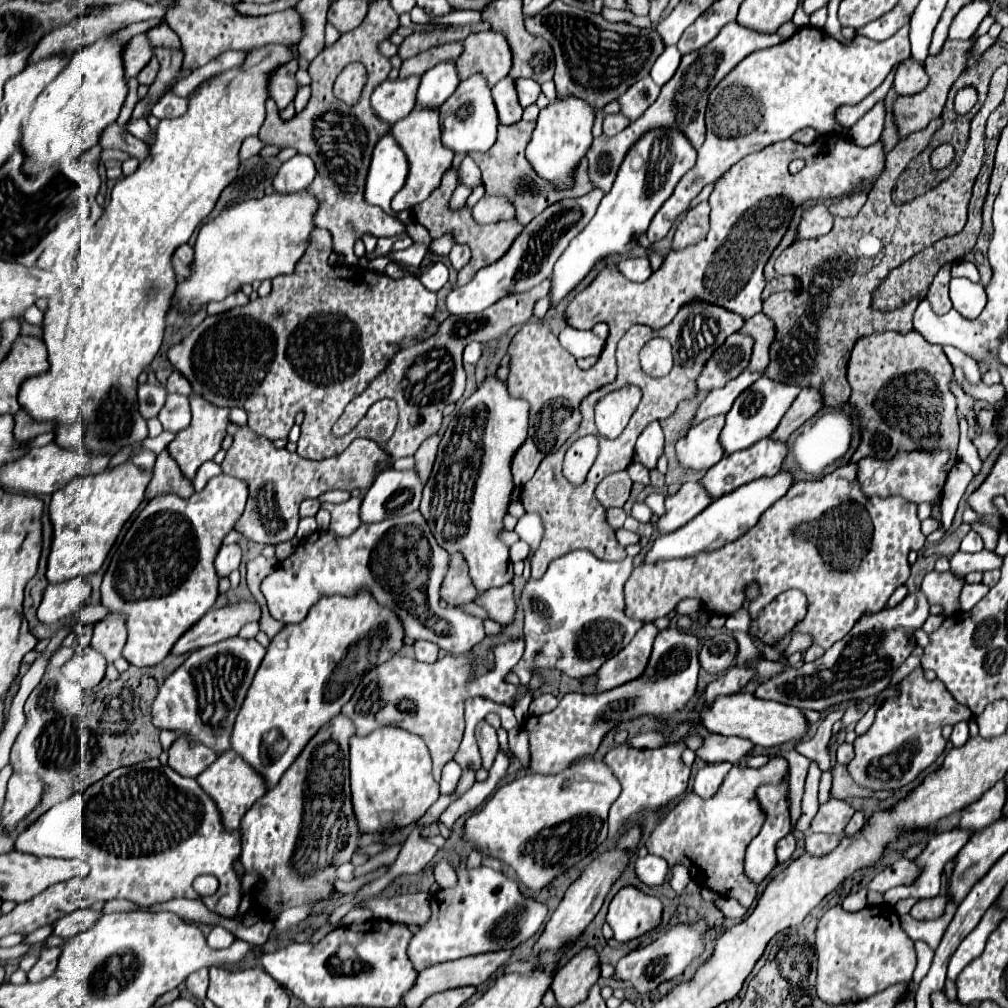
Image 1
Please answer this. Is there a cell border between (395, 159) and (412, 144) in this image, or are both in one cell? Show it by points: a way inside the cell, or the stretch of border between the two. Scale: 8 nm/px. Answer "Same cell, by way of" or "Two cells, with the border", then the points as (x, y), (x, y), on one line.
Two cells, with the border (391, 134), (395, 141), (403, 148), (409, 164), (409, 174), (405, 186), (402, 191), (399, 191), (398, 195), (395, 195), (390, 204), (393, 214)

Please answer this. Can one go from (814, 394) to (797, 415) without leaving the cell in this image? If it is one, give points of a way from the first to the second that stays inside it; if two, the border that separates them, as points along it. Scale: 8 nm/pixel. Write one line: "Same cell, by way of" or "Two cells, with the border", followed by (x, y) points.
Same cell, by way of (805, 405)

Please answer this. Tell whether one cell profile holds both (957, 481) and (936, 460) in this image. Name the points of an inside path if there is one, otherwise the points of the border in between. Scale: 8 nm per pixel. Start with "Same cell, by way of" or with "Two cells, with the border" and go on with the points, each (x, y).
Two cells, with the border (941, 524), (942, 494), (944, 493), (944, 486), (946, 486), (948, 474), (950, 474), (950, 472), (952, 471), (952, 465)

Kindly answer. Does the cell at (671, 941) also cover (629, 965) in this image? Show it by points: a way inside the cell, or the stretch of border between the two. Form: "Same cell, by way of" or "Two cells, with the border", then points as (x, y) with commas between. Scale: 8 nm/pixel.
Same cell, by way of (630, 962)

